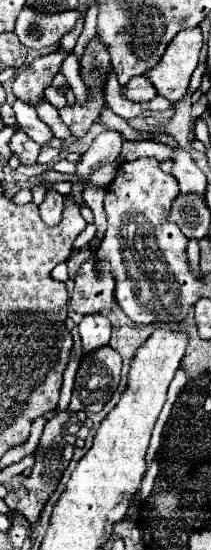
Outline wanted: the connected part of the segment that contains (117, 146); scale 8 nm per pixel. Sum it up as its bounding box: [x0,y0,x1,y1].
[67,131,123,207]

